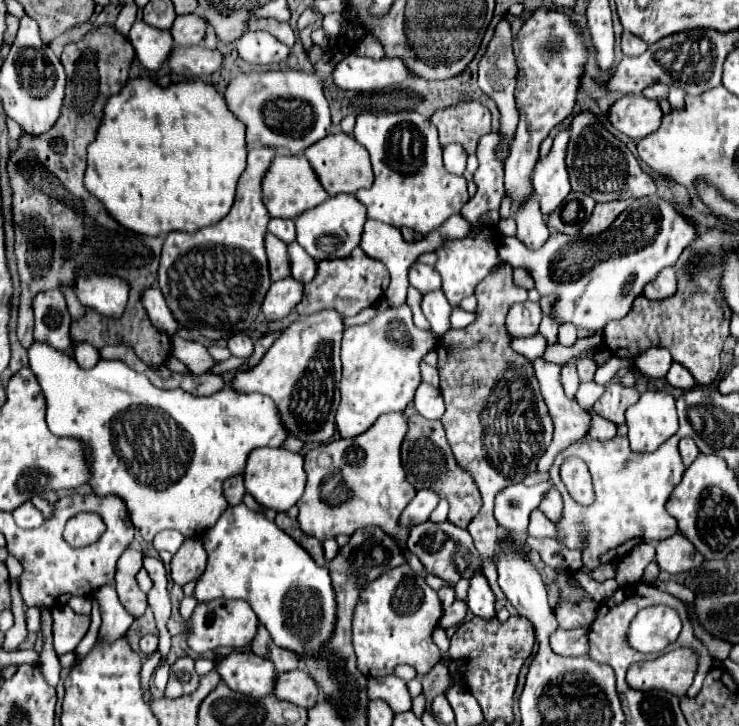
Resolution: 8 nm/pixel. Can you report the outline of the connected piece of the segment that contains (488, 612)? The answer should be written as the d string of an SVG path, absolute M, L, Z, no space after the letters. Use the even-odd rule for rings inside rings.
M475 571L473 577L469 579L469 597L467 597L467 605L473 611L473 615L477 617L493 617L495 615L495 595L489 587L487 577L483 575L483 571Z

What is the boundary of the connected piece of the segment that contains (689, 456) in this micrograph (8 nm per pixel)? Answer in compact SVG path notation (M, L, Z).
M687 437L687 439L681 439L681 441L679 441L679 453L681 453L683 465L685 465L685 467L689 467L689 465L695 461L695 457L699 455L699 449L697 449L695 441Z

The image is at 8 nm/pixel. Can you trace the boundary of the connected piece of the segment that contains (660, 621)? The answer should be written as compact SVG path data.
M651 605L641 609L627 629L629 647L641 653L661 653L681 631L681 619L667 605Z

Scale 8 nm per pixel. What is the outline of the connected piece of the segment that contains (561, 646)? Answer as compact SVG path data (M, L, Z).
M557 627L557 631L553 631L551 637L549 637L549 645L551 645L553 653L563 655L563 657L585 655L587 649L589 649L587 629L583 629L583 627L579 627L579 629L561 629L561 627Z

